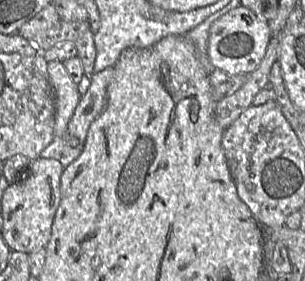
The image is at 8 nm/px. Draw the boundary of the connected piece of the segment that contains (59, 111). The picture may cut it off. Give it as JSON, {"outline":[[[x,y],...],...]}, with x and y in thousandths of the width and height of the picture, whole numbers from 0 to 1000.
{"outline":[[[161,217],[154,253],[180,338],[180,484],[207,491],[269,338],[200,217]]]}

